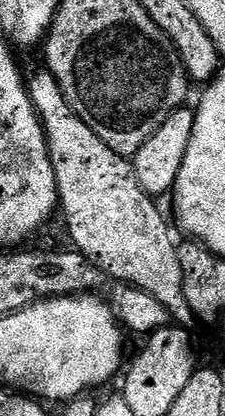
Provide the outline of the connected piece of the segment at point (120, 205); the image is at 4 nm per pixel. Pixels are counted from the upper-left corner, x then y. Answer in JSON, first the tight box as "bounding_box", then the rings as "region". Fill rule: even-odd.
{"bounding_box":[26,69,196,325],"region":[[[49,69],[41,70],[28,75],[26,89],[46,134],[52,169],[56,173],[60,215],[66,218],[66,227],[74,242],[71,244],[81,255],[88,257],[88,261],[96,264],[103,276],[110,278],[111,275],[111,280],[152,293],[152,297],[156,297],[156,301],[160,301],[179,324],[190,325],[190,322],[195,322],[196,316],[184,297],[184,273],[180,273],[178,243],[170,236],[170,227],[161,209],[154,204],[157,202],[140,185],[133,162],[127,156],[108,149],[108,145],[104,145],[104,141],[100,141],[100,137],[96,137],[96,133],[92,133],[92,129],[88,129],[88,125],[84,125],[82,118],[74,112],[54,74]]]}

